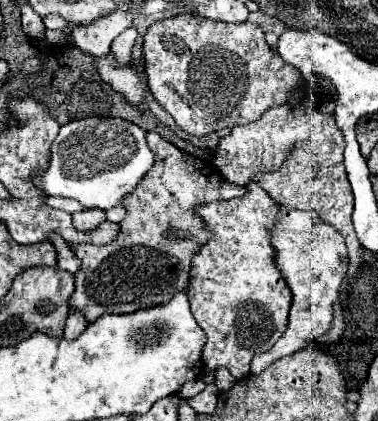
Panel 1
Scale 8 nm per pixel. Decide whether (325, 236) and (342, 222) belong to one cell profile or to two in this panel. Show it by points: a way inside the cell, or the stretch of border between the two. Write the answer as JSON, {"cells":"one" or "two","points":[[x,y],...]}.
{"cells":"two","points":[[280,206],[286,206],[295,210],[315,211],[324,223],[331,225],[338,233],[344,236],[348,250],[349,269],[340,289]]}

